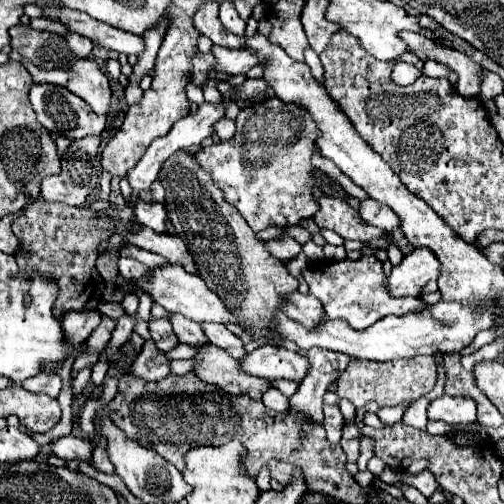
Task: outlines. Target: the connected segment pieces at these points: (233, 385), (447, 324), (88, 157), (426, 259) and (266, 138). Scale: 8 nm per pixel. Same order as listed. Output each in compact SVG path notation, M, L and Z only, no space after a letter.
M194 345L194 349L194 373L200 381L218 385L222 391L230 395L248 393L254 399L260 399L262 393L270 387L266 379L242 373L238 361L232 359L226 351L218 349L216 345Z
M438 301L434 305L426 305L418 313L408 313L402 317L388 315L382 321L376 321L370 329L356 331L346 321L330 321L326 319L320 327L308 331L296 321L288 319L284 313L276 315L278 331L294 341L300 349L308 351L310 347L324 347L330 351L340 351L356 359L370 359L370 361L390 361L402 357L416 357L416 355L432 355L432 353L456 353L466 347L478 331L490 329L490 317L494 317L498 309L474 309L472 305L458 303L458 301Z
M84 137L78 141L72 141L70 147L66 149L66 153L62 155L62 171L58 175L46 177L42 181L42 197L46 201L60 201L66 205L82 205L86 203L86 197L94 191L94 187L98 185L102 167L100 167L100 159L98 159L98 147L100 147L102 137Z
M414 249L386 277L388 293L392 297L420 297L424 285L430 279L438 279L438 267L440 263L430 249Z
M270 95L264 103L246 107L238 113L236 133L230 141L220 141L220 143L214 143L206 149L200 149L194 155L194 159L198 161L198 165L202 169L208 169L212 181L224 193L224 199L242 213L242 217L254 231L262 231L270 225L286 225L288 227L288 225L298 225L302 219L310 219L318 211L318 205L312 199L314 185L320 185L324 189L324 193L328 193L328 195L344 197L344 191L340 189L338 183L334 183L330 187L330 185L324 185L312 177L314 167L310 163L310 157L316 149L318 137L320 137L320 129L308 117L308 113L304 113L304 109L300 109L296 105L284 105L278 97Z

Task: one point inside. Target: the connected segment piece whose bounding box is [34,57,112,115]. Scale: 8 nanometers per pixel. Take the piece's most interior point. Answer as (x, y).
(87, 81)

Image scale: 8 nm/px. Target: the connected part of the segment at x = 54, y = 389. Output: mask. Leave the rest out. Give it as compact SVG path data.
M40 373L40 375L34 375L34 377L24 379L20 385L24 389L28 389L28 391L34 391L34 393L46 393L46 395L58 397L58 393L62 389L62 379L58 375Z

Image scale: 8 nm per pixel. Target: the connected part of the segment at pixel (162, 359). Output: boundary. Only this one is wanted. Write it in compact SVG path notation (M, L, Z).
M146 341L142 351L132 361L132 365L128 367L126 373L146 379L146 381L160 381L170 375L170 367L168 367L166 355L162 351L158 351L152 341Z

